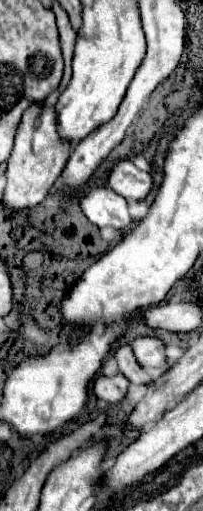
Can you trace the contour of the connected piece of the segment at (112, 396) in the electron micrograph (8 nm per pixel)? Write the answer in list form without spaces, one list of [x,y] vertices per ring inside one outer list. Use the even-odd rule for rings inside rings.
[[[118,373],[114,377],[100,375],[94,381],[94,393],[96,393],[98,399],[104,399],[104,401],[108,401],[112,405],[118,405],[126,397],[128,385],[130,385],[130,381],[122,373]]]

